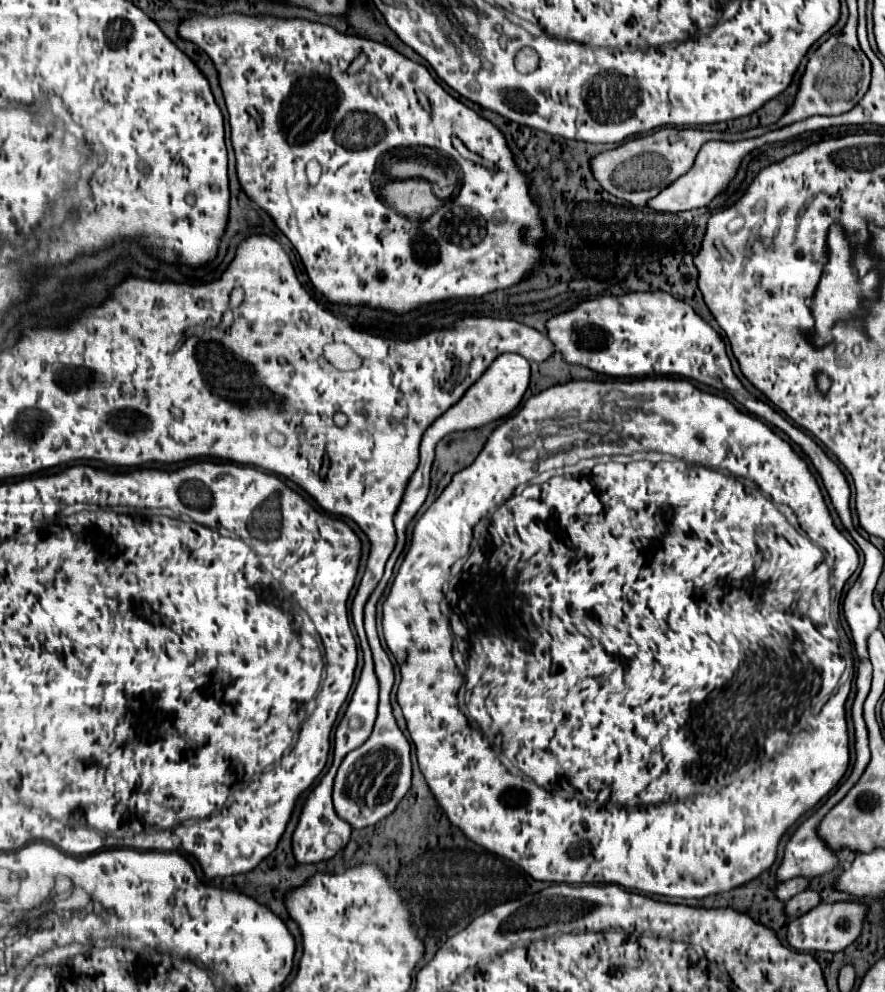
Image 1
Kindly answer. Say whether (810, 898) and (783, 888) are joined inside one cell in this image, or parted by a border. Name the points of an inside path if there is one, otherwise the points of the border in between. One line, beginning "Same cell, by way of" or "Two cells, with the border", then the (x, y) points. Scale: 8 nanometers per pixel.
Two cells, with the border (786, 903), (789, 900), (791, 900), (793, 896), (799, 894), (799, 892), (804, 892), (808, 889)

